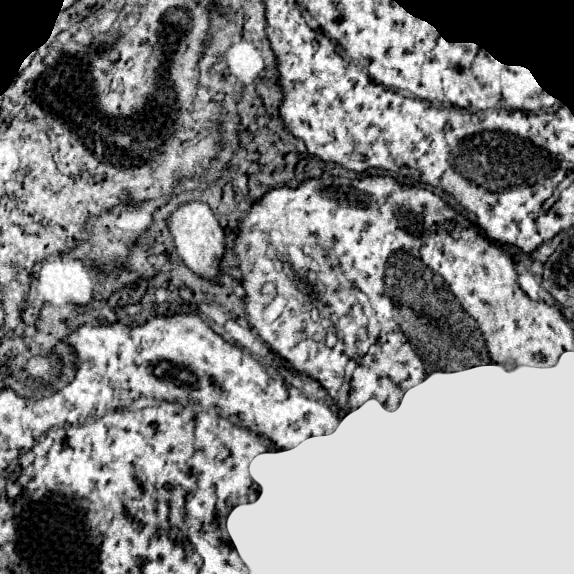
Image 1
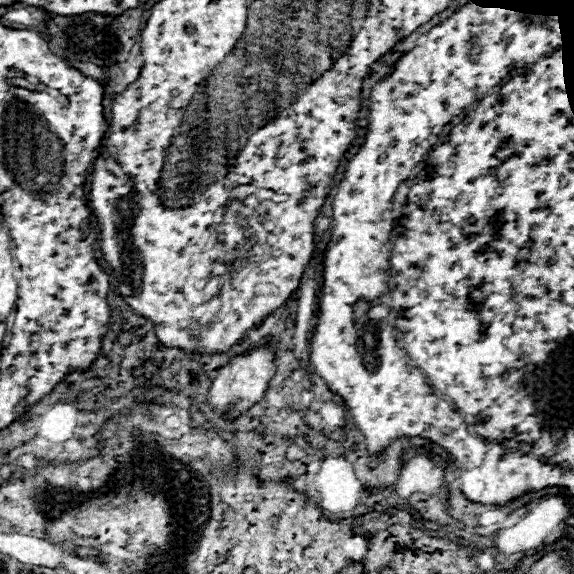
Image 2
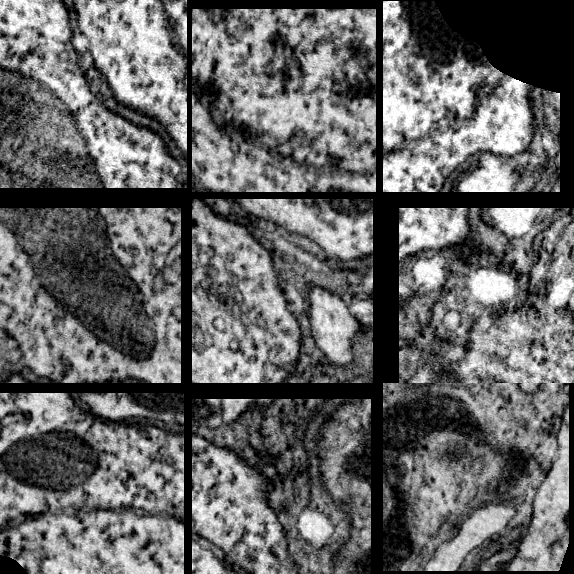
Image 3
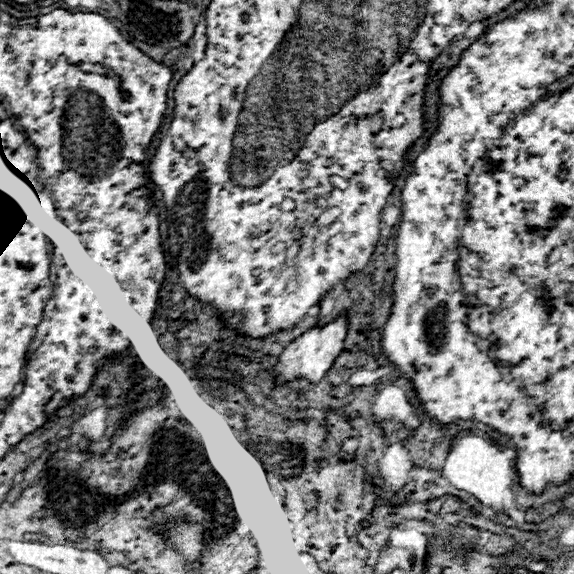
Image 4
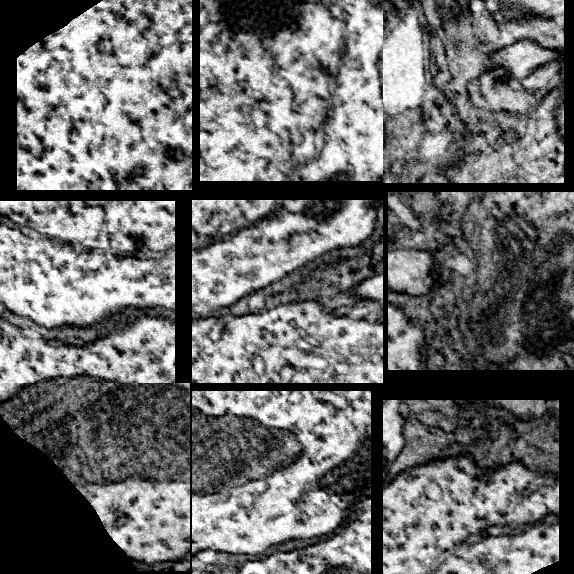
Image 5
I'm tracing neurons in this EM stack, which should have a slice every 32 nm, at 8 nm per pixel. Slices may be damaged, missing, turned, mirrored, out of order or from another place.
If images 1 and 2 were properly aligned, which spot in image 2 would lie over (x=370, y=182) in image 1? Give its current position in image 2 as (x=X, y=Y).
(x=111, y=261)

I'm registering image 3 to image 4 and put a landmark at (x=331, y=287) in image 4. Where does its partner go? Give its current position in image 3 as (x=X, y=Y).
(x=272, y=285)

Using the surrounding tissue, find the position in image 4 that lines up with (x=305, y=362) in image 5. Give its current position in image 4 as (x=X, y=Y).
(x=318, y=222)

